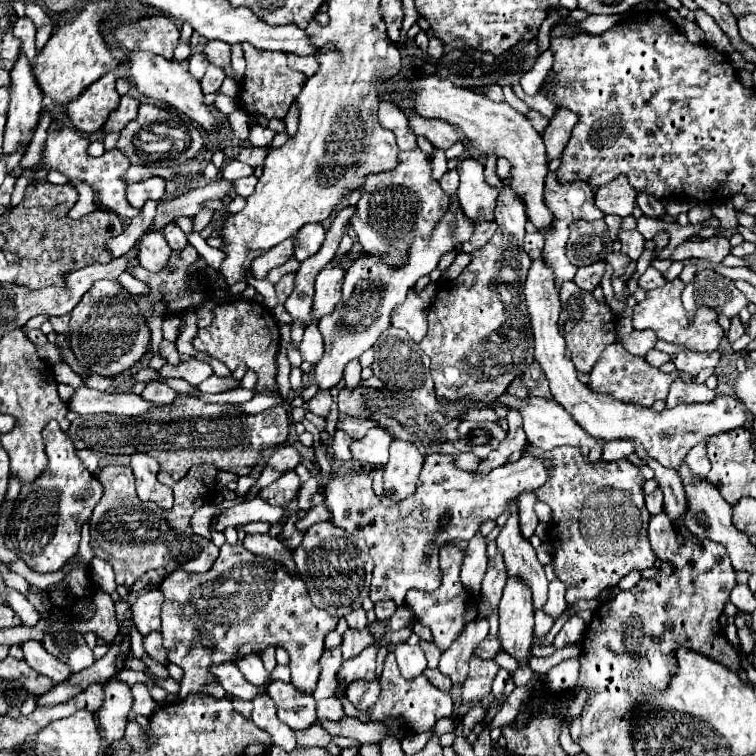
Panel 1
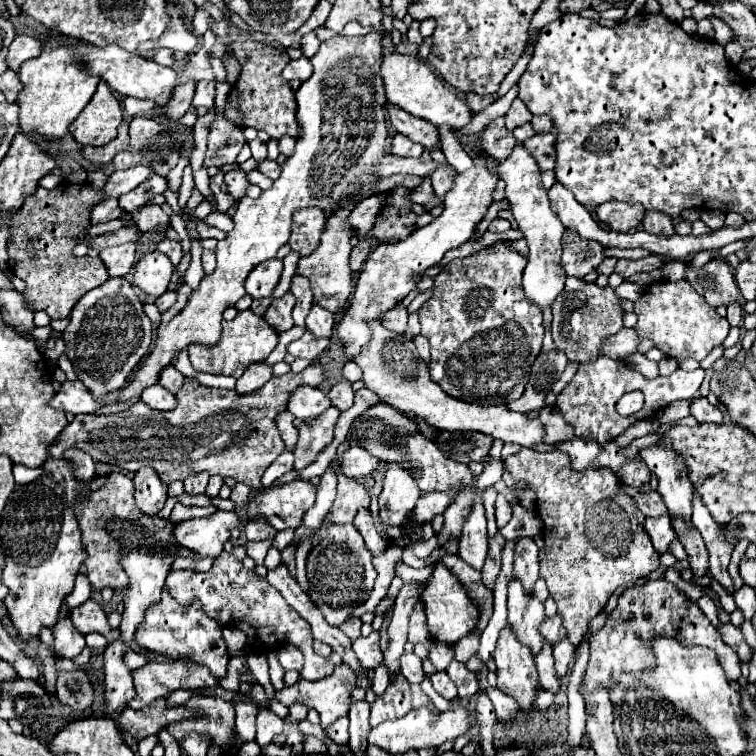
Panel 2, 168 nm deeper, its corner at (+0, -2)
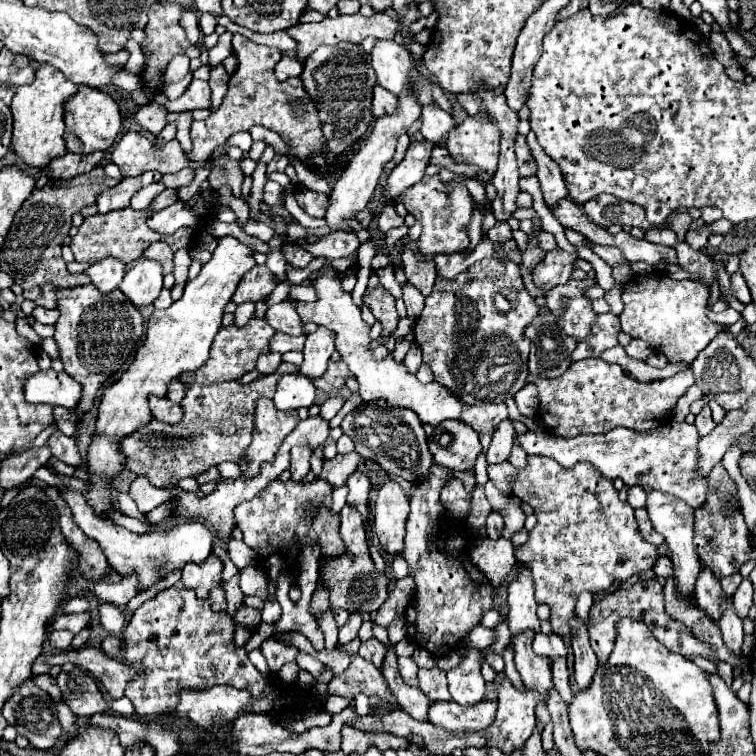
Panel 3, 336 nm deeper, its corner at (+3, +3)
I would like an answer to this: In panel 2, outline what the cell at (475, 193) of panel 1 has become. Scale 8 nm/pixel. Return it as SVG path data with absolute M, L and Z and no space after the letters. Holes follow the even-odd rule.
M439 129L439 135L443 137L443 155L447 161L455 167L457 173L463 173L473 167L473 157L461 147L461 143L455 139L453 129Z

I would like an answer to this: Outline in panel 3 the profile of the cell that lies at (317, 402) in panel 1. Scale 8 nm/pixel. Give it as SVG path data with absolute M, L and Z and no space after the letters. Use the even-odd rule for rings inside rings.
M284 374L276 384L276 394L272 400L280 410L296 410L302 406L308 408L316 400L316 388L308 378L300 374Z

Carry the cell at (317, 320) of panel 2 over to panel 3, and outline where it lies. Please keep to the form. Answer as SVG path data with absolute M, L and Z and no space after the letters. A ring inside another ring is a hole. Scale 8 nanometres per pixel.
M318 328L314 334L308 334L300 374L310 380L320 378L328 368L328 360L332 352L334 352L334 332L332 330ZM306 356L308 356L308 364L306 364Z

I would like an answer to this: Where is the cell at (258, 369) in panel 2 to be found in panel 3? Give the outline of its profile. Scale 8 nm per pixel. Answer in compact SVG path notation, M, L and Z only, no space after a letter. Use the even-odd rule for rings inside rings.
M270 352L270 354L260 356L260 360L258 360L258 364L256 364L256 370L262 372L262 374L272 374L272 372L278 370L280 364L282 364L282 356Z

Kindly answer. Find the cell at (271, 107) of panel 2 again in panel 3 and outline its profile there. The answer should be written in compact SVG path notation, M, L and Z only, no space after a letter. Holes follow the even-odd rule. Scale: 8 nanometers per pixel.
M234 34L232 48L238 58L238 68L230 76L228 92L222 98L222 104L204 120L194 122L190 128L192 136L192 152L186 154L192 162L204 162L212 156L212 152L222 146L232 134L240 130L250 130L252 126L264 126L268 130L274 130L282 136L284 142L288 142L288 156L298 158L306 166L314 166L324 174L336 174L342 166L340 158L334 158L332 162L326 160L326 138L322 134L322 122L316 112L316 104L312 102L310 94L306 92L300 78L292 78L286 82L278 82L274 76L274 66L280 60L280 52L276 48L260 46L252 40L248 40L242 34Z

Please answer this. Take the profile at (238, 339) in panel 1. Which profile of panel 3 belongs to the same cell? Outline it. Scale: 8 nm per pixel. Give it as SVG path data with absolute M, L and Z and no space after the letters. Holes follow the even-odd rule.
M252 318L244 328L236 328L234 324L228 326L228 328L222 328L216 334L216 340L214 340L214 344L210 348L210 358L206 360L206 364L200 366L196 372L180 376L182 384L210 386L210 384L216 384L216 382L230 382L230 380L242 378L246 372L254 370L258 356L270 352L268 340L272 338L274 332L276 330L272 326L268 326L266 320L258 320L258 318Z

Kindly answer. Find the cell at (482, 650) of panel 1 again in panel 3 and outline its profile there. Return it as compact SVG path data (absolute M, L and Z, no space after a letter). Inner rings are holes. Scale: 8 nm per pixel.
M510 496L510 502L506 504L506 508L500 512L502 518L504 518L504 538L512 538L512 534L516 530L522 530L524 528L524 520L526 520L526 514L522 512L522 500L518 496Z

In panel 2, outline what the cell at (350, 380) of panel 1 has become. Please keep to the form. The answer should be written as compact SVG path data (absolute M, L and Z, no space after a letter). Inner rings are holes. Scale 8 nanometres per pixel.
M341 379L339 383L335 383L327 395L331 397L331 405L335 405L341 411L353 405L353 389L351 389L351 381L347 379Z

